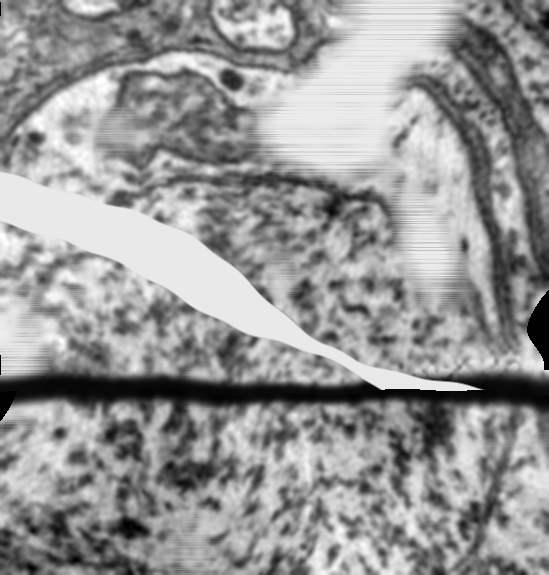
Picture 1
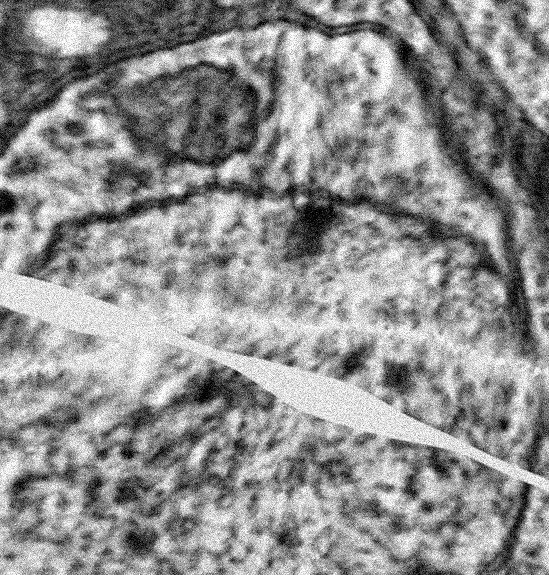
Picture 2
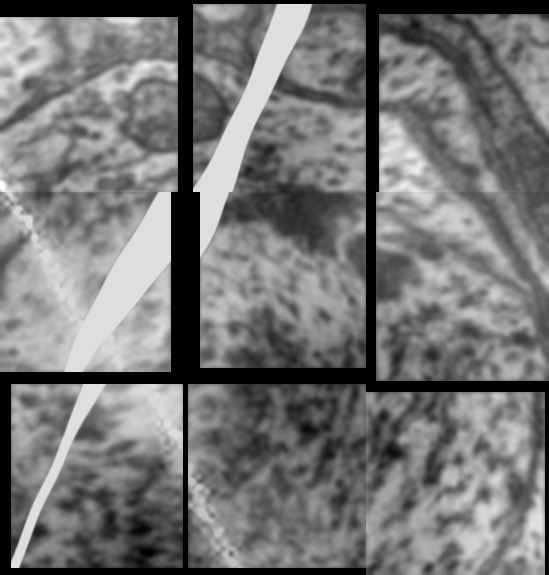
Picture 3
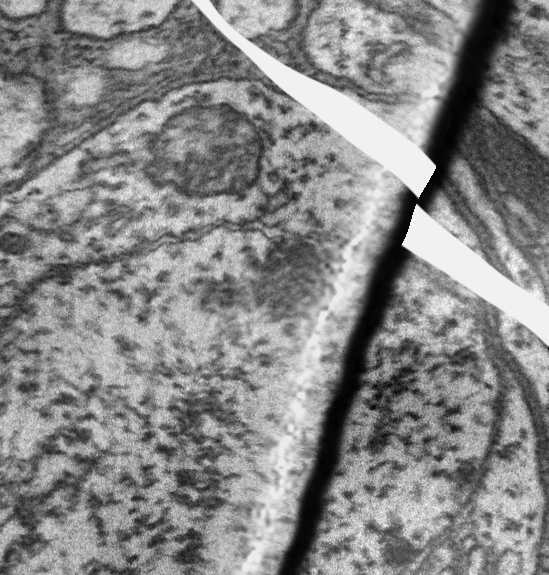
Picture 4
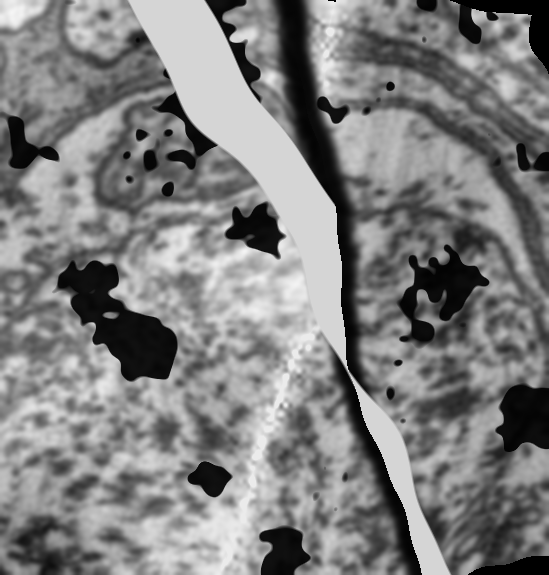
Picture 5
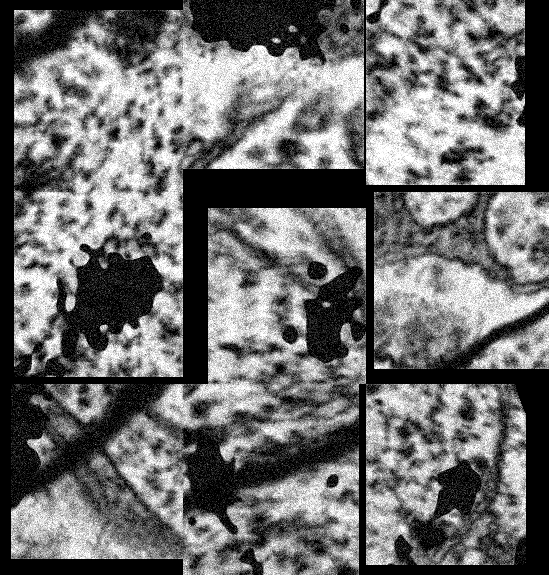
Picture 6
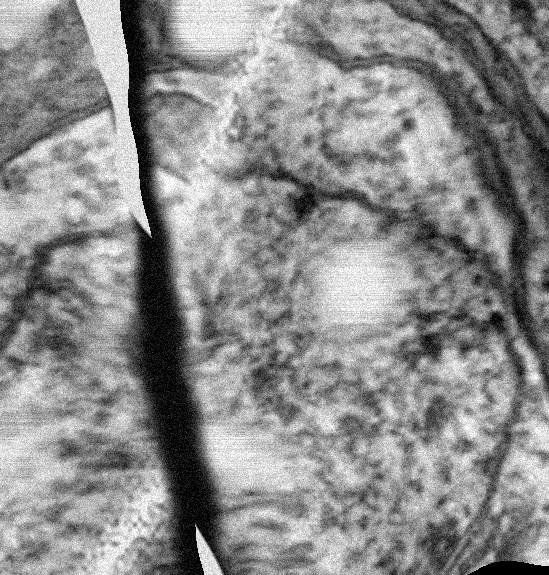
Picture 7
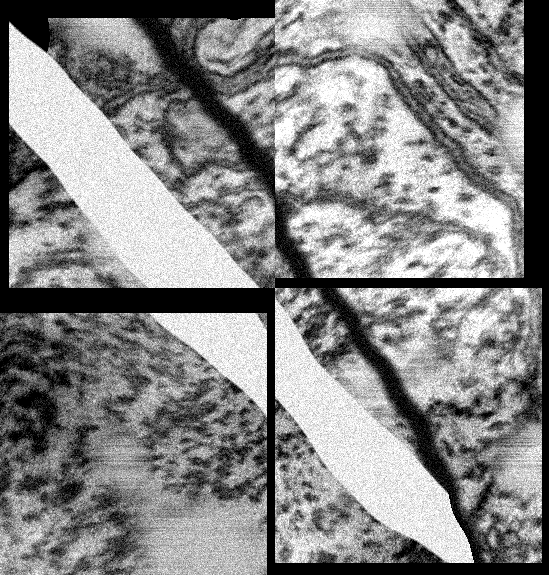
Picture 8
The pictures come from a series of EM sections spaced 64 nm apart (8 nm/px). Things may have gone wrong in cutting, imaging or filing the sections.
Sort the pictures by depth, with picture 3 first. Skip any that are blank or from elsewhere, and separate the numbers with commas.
3, 4, 6, 2, 8, 7, 1, 5

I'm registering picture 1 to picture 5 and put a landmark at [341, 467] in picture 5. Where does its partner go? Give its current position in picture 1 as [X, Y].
[341, 430]

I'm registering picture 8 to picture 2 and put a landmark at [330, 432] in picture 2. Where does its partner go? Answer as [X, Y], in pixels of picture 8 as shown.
[347, 371]

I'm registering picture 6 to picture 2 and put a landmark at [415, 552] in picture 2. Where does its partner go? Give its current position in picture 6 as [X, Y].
[413, 502]

